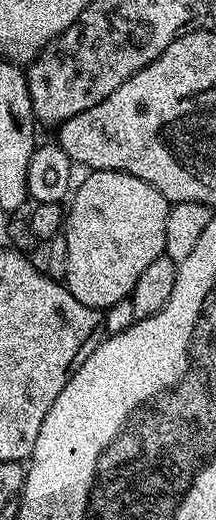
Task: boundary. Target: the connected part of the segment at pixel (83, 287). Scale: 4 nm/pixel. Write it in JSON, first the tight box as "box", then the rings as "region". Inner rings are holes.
{"box":[63,169,171,311],"region":[[[94,169],[84,175],[86,177],[82,179],[81,186],[79,181],[72,190],[67,201],[67,212],[63,217],[63,238],[65,237],[63,284],[71,291],[71,295],[75,295],[75,299],[79,299],[79,303],[104,311],[119,303],[119,299],[129,296],[139,275],[143,275],[143,270],[153,260],[163,256],[167,235],[165,220],[171,202],[163,195],[159,195],[159,191],[151,187],[151,183],[143,183],[143,179],[135,179],[135,175],[130,173]]]}

